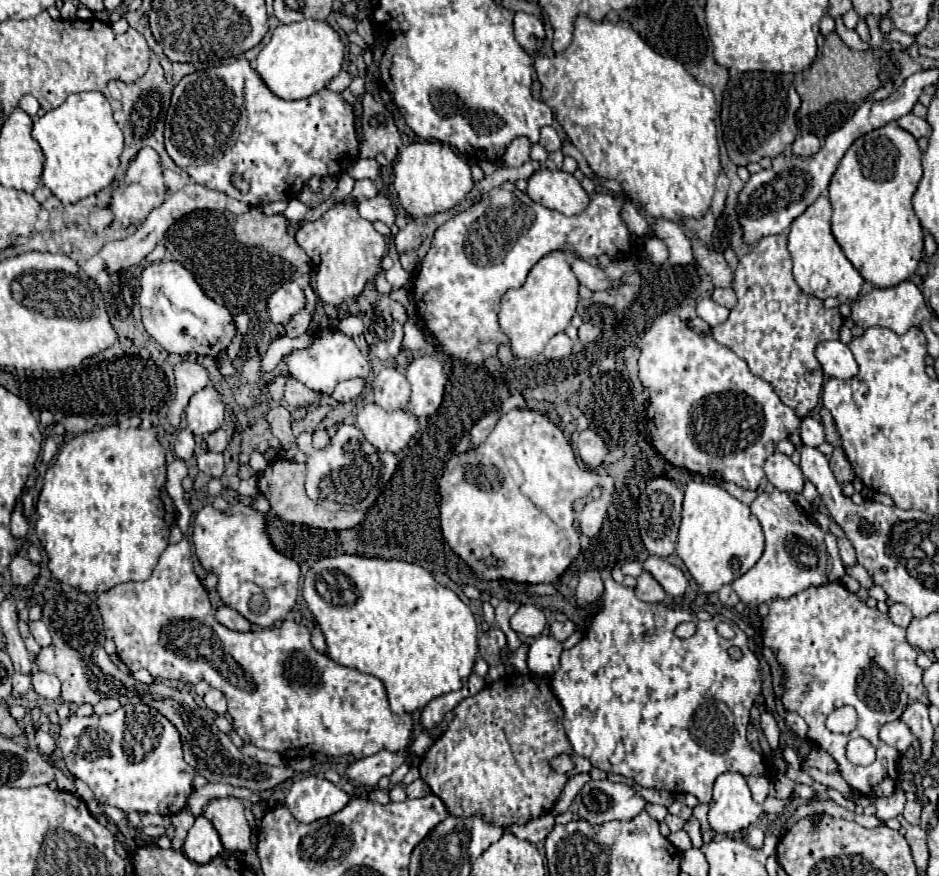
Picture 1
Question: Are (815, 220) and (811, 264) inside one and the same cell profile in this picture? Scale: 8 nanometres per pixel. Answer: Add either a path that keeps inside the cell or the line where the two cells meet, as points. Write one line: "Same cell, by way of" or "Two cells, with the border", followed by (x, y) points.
Same cell, by way of (808, 250)

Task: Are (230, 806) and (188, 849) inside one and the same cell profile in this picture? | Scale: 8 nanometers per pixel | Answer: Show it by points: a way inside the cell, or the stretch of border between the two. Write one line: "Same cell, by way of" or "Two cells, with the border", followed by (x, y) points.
Two cells, with the border (203, 814), (213, 823), (213, 827), (217, 830), (226, 853)

